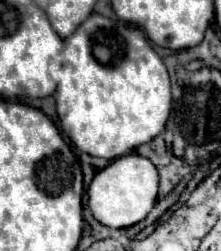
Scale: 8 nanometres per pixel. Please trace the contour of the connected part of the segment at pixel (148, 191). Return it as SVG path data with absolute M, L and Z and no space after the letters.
M131 153L131 155L115 159L111 165L101 169L93 177L87 189L89 209L93 217L105 227L111 227L111 229L131 227L143 221L149 215L149 211L155 207L157 187L159 187L159 175L155 165L147 157Z

